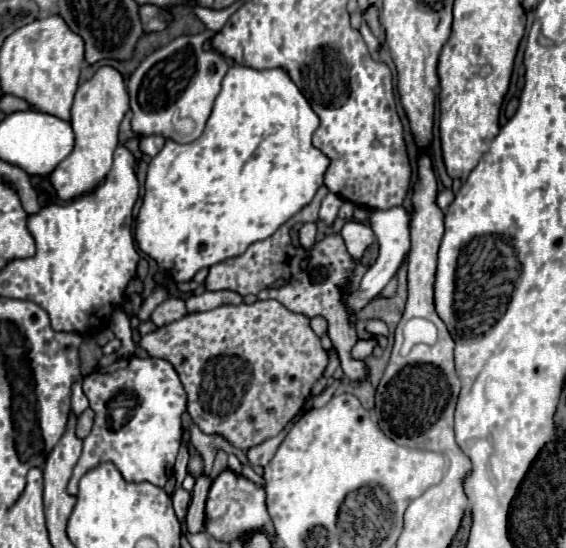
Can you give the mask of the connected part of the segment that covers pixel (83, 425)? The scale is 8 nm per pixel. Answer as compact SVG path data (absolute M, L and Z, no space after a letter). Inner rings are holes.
M86 408L80 416L78 416L78 428L76 428L76 434L80 438L86 438L86 434L90 434L90 426L94 424L94 410Z

